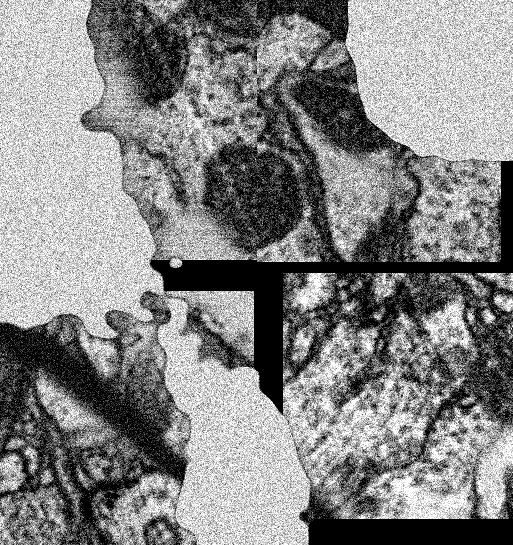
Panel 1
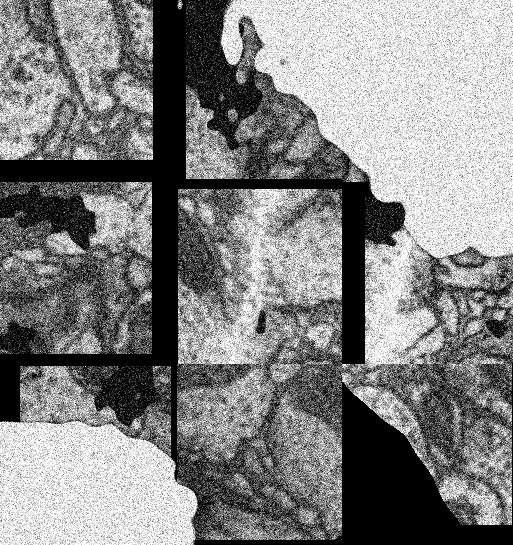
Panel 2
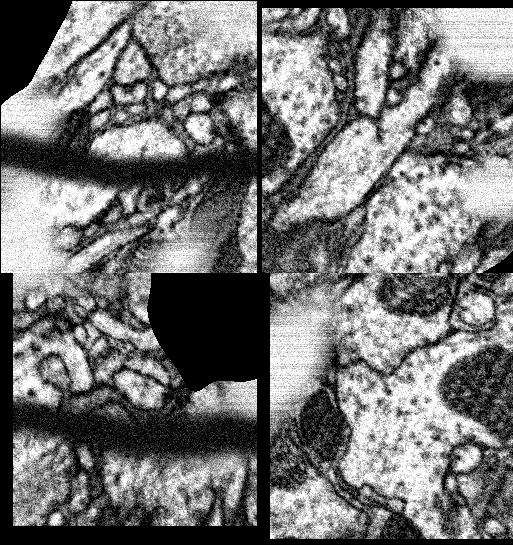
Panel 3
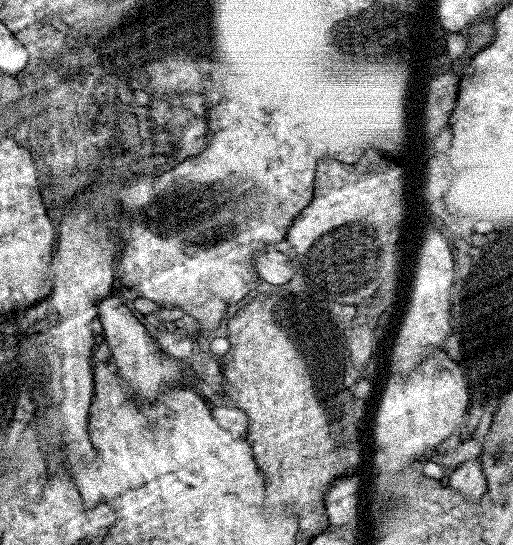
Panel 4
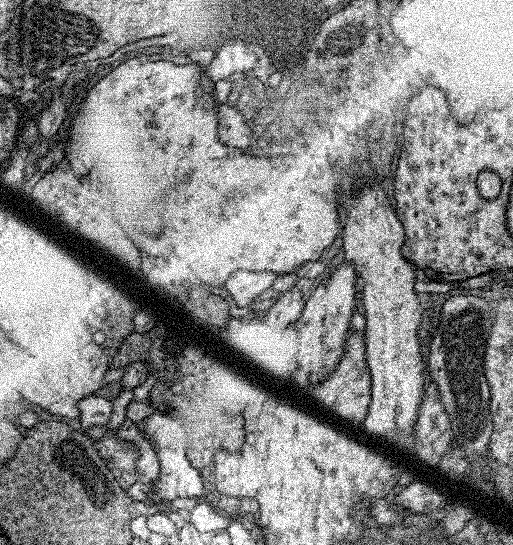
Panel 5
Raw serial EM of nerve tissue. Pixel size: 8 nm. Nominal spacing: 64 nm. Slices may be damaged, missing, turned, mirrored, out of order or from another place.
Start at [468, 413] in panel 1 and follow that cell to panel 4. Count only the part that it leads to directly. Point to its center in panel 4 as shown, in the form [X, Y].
[47, 534]

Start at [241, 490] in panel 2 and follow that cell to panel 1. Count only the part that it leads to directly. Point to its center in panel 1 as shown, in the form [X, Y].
[303, 339]

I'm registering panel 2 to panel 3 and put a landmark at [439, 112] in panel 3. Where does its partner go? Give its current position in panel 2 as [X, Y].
[90, 148]

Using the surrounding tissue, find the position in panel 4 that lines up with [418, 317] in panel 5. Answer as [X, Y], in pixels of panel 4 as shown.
[38, 359]

